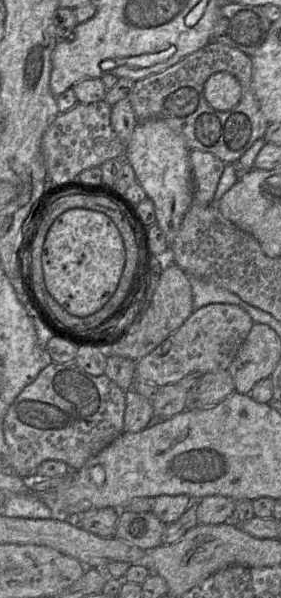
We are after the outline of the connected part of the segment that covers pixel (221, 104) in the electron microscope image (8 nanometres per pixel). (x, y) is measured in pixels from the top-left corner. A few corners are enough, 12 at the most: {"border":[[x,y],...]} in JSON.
{"border":[[227,71],[204,85],[207,102],[218,111],[234,108],[242,89]]}

